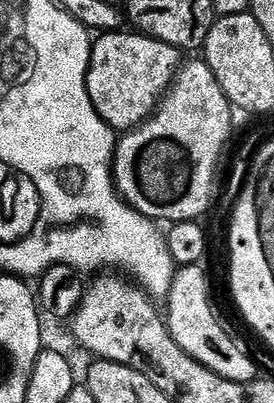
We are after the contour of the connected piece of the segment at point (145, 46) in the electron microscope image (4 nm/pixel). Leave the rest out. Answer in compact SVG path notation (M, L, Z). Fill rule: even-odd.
M104 31L92 42L88 94L98 115L113 131L131 131L156 112L181 68L181 50L137 31Z

